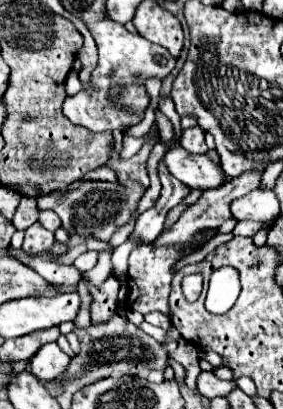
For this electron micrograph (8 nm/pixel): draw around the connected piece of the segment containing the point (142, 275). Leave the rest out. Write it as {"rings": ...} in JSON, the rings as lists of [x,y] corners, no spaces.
{"rings":[[[137,246],[129,256],[129,298],[127,304],[131,310],[137,310],[141,314],[149,314],[153,310],[161,310],[167,314],[167,298],[171,288],[171,268],[179,260],[179,250],[187,246],[171,246],[171,248],[153,248],[149,246]]]}

